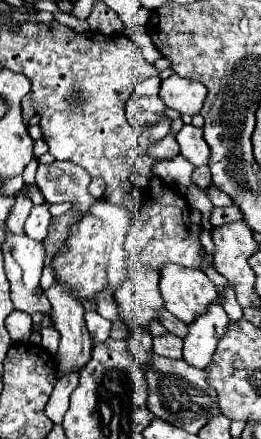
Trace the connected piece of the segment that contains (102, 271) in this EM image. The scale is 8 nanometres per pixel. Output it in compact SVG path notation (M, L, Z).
M97 200L90 208L88 216L82 216L68 226L64 244L69 248L64 254L56 254L50 262L54 268L55 279L66 283L75 297L83 301L93 300L98 292L107 287L108 266L112 262L126 264L125 242L130 228L132 214L126 207Z

